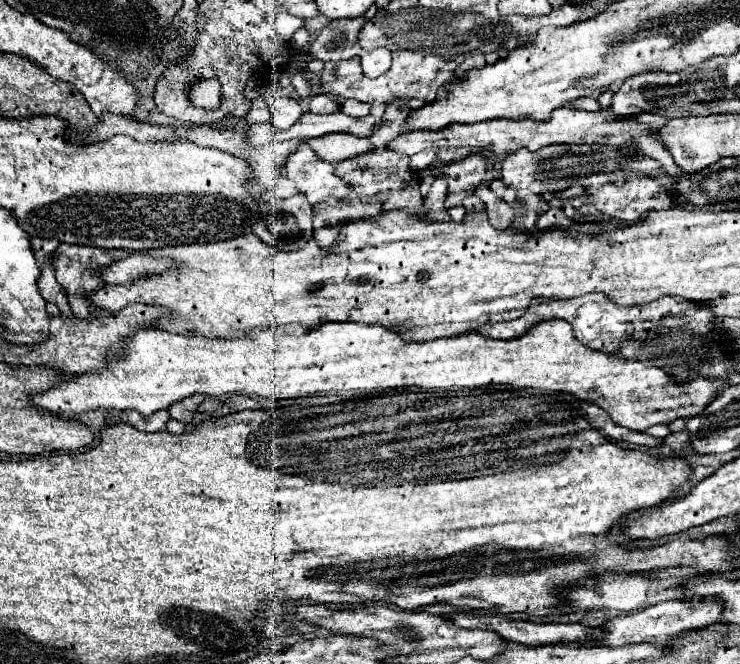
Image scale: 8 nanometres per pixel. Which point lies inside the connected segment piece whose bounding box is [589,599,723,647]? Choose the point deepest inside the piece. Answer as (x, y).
(658, 624)

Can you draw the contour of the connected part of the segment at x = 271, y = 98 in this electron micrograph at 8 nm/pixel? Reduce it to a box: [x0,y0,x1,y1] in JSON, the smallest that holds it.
[265,93,303,131]

